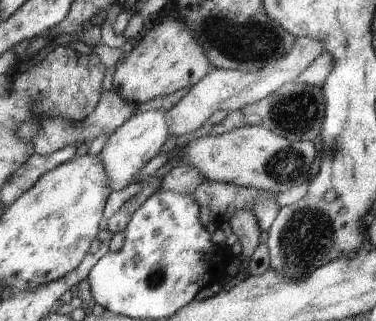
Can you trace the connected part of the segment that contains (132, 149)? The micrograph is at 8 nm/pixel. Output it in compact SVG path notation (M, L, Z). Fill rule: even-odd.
M167 110L137 112L126 124L108 137L99 155L102 166L108 174L110 190L122 190L132 184L136 174L161 152L164 142L169 138L169 128L172 124L166 112Z

